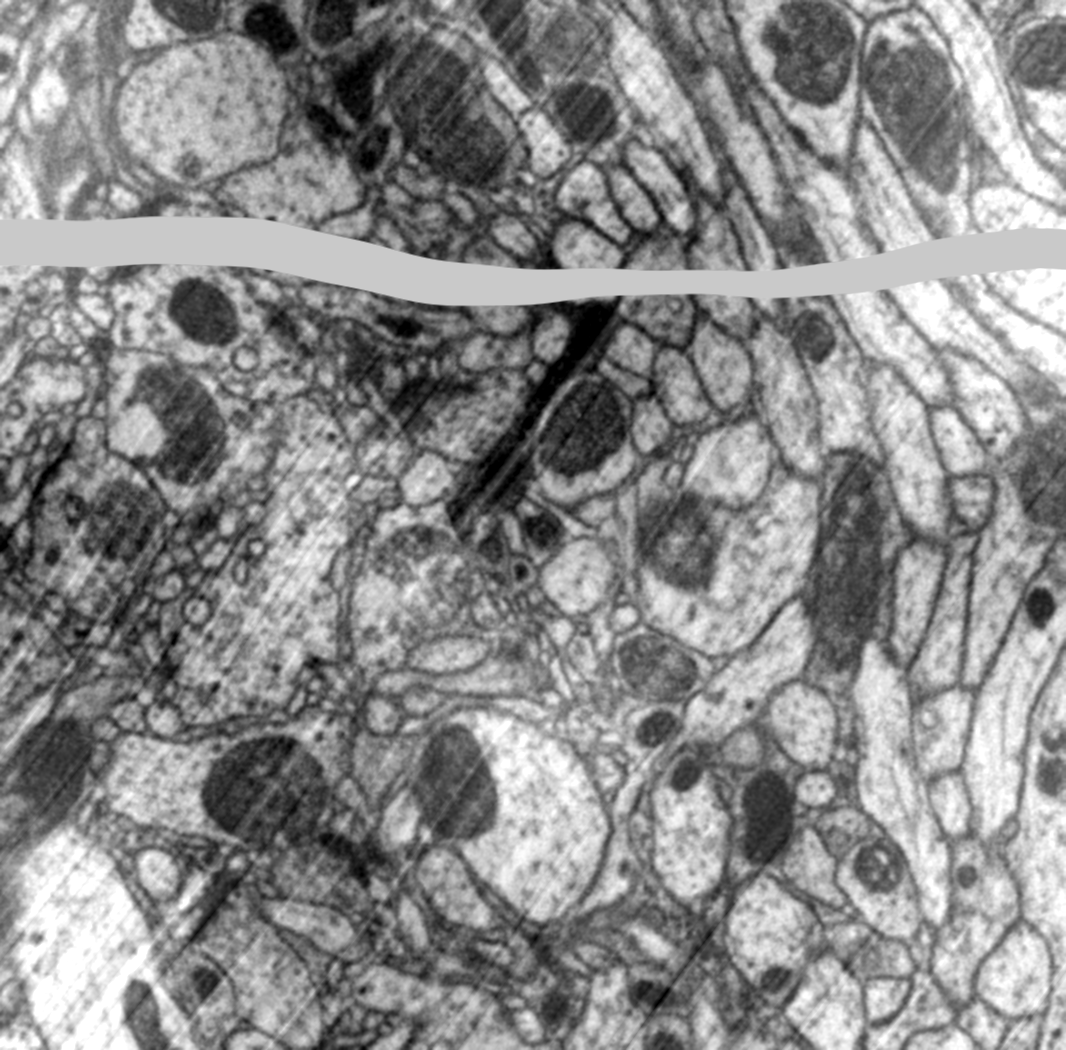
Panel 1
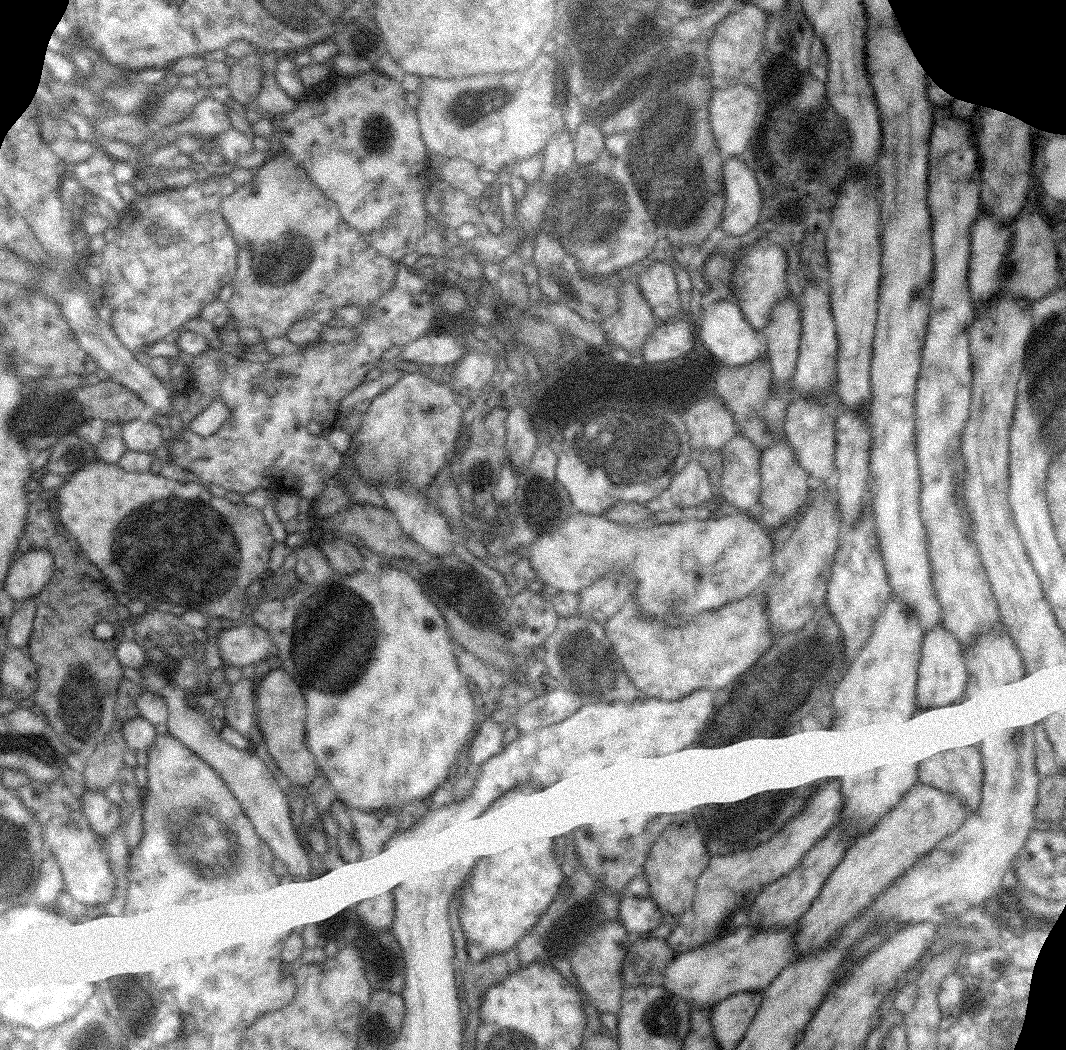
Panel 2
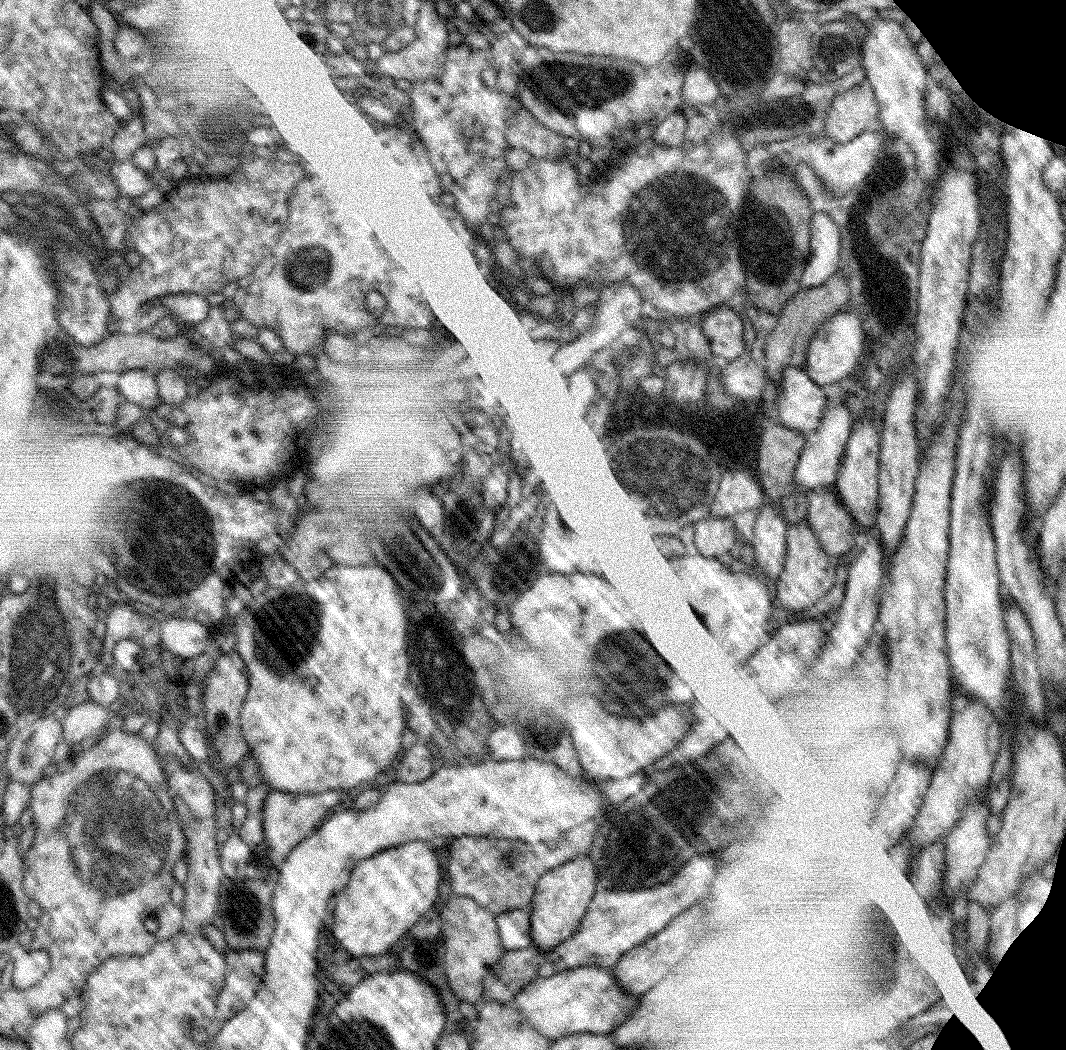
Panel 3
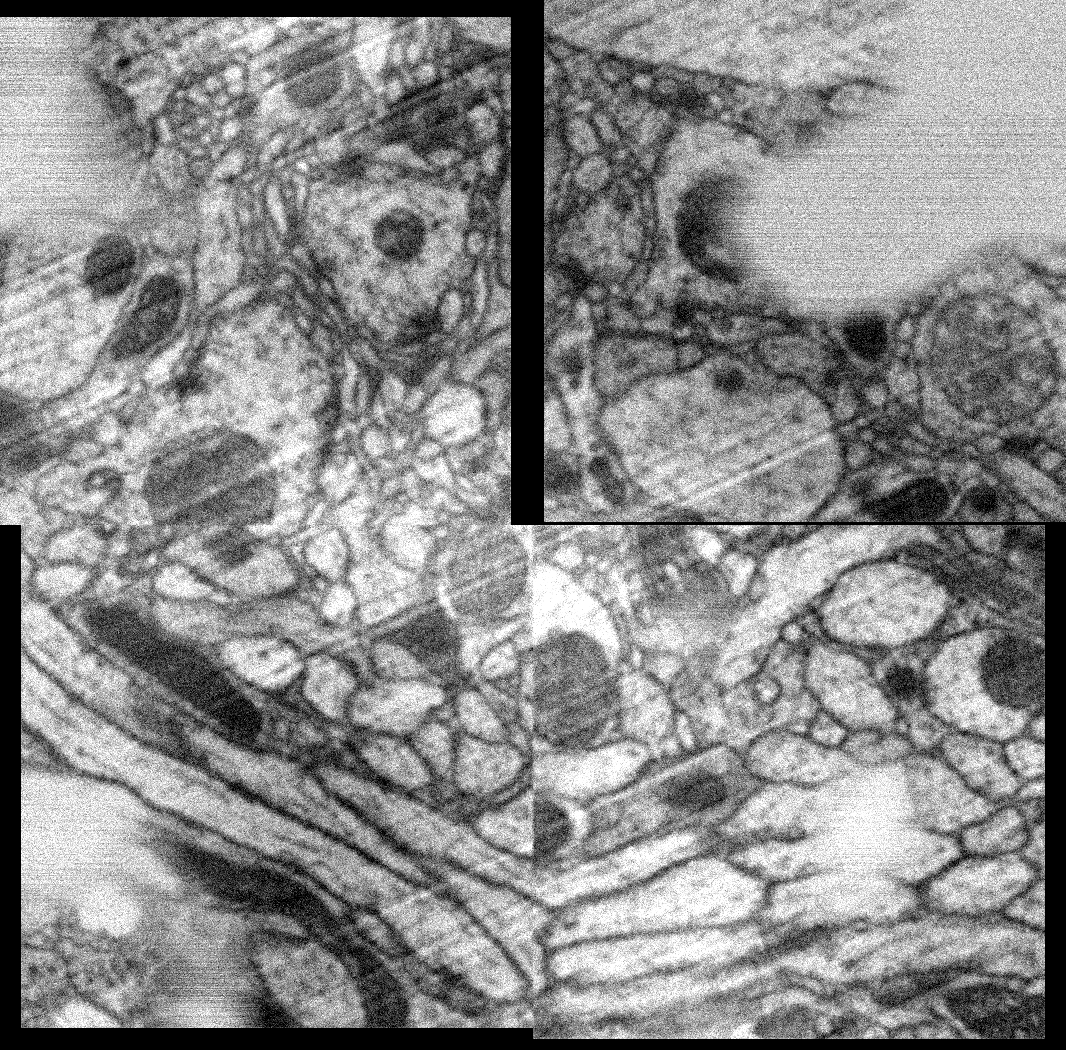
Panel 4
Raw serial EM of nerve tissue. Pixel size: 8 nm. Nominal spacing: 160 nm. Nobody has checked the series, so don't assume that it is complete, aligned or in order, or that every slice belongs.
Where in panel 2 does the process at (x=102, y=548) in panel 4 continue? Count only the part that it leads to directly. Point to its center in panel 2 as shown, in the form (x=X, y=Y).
(x=735, y=43)

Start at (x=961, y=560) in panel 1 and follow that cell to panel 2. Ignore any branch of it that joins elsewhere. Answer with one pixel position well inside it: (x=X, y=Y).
(x=784, y=902)

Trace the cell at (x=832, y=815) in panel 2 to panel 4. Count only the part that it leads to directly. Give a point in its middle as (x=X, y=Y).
(x=783, y=811)

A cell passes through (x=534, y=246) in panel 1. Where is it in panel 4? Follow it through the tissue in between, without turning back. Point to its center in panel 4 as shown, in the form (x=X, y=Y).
(x=327, y=554)

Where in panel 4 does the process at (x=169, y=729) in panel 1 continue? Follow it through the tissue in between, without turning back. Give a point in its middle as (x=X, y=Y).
(x=578, y=132)

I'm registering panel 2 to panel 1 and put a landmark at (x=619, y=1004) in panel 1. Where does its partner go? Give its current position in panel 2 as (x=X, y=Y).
(x=364, y=969)

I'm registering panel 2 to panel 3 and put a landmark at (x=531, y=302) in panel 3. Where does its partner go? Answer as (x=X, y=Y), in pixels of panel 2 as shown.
(x=456, y=300)

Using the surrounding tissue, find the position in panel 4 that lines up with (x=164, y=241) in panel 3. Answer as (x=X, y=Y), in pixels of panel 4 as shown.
(x=433, y=93)

